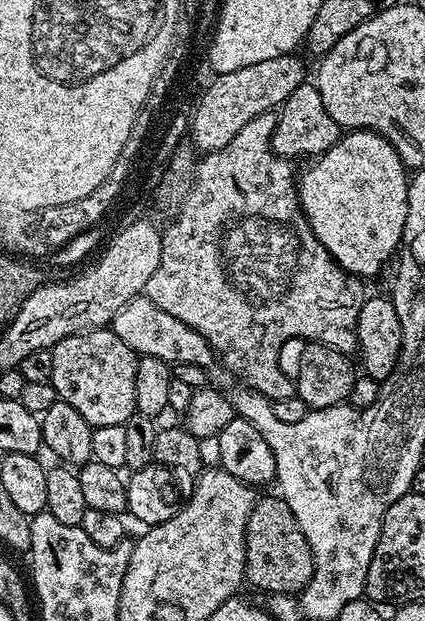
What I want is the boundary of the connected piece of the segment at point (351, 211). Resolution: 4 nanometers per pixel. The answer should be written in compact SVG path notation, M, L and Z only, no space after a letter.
M348 131L332 147L327 153L319 156L318 161L312 167L312 171L308 171L302 175L302 206L304 215L308 218L310 229L316 235L318 241L322 241L322 245L332 255L332 260L337 263L344 271L349 271L351 275L359 275L367 277L367 275L376 275L384 267L384 262L388 258L395 256L399 252L404 242L404 226L406 225L406 217L408 216L408 180L409 172L402 169L400 158L398 158L391 147L387 146L383 139L379 138L373 131Z

